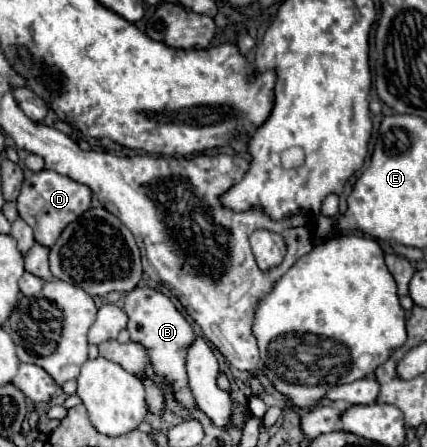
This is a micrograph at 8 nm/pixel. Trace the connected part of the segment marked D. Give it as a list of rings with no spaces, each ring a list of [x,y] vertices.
[[[41,170],[35,172],[31,178],[27,178],[17,198],[19,216],[33,228],[35,240],[47,248],[55,244],[55,238],[59,238],[67,222],[73,222],[75,218],[79,218],[79,214],[83,214],[83,210],[89,208],[91,208],[91,190],[53,170]]]

